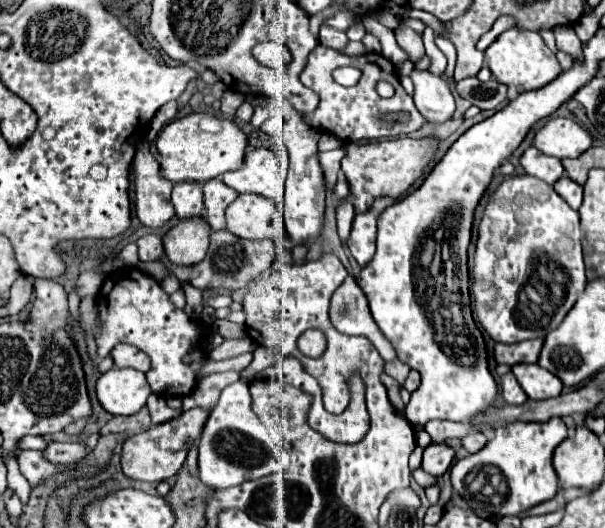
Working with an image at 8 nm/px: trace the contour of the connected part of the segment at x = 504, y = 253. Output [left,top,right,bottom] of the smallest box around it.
[470,175,586,343]

